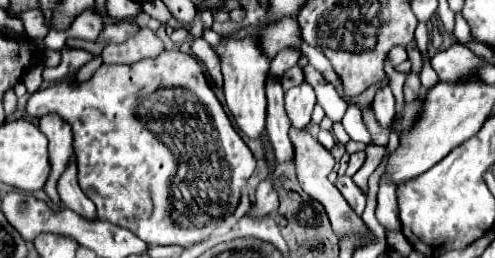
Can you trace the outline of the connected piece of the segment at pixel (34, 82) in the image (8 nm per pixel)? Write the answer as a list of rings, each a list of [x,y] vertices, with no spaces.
[[[34,66],[34,68],[24,76],[22,82],[26,84],[26,88],[28,88],[30,94],[38,92],[38,88],[40,88],[40,84],[42,84],[42,66]]]

